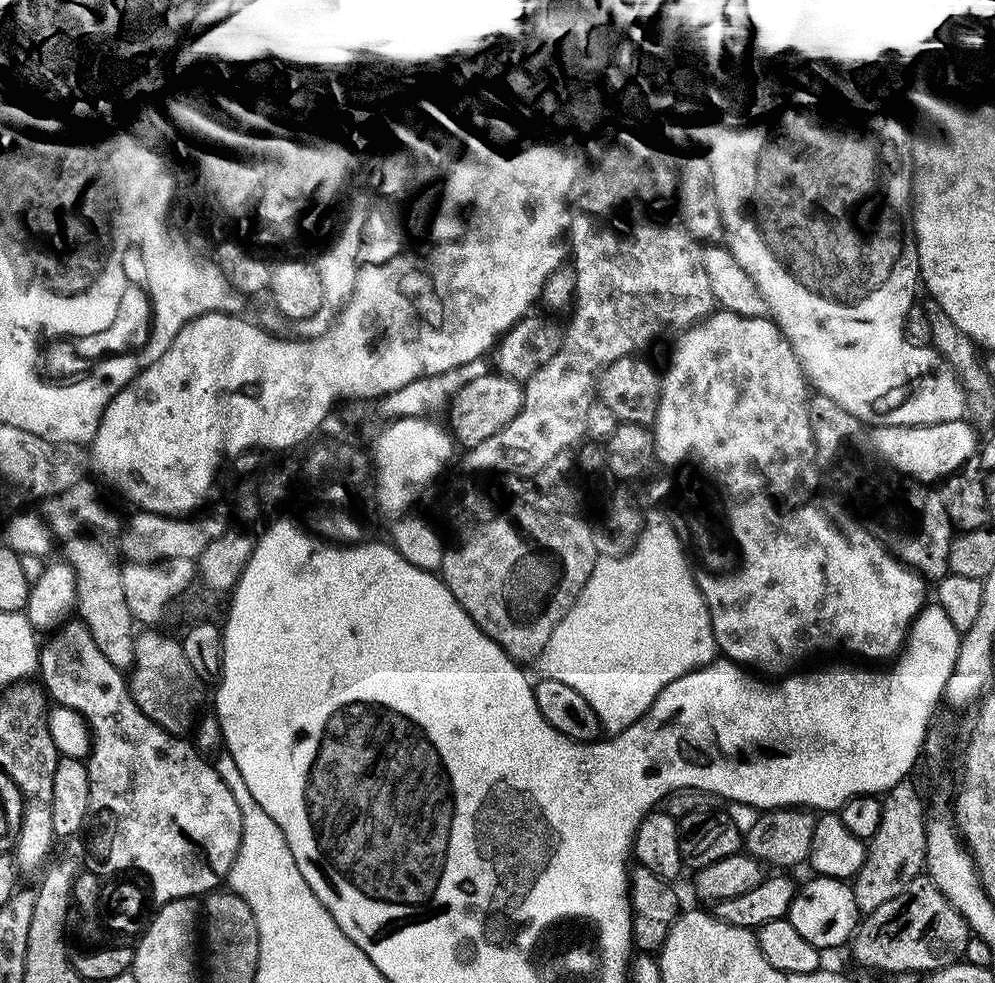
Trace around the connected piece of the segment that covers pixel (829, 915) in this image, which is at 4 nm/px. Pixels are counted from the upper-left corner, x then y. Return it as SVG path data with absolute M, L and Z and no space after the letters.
M813 875L812 880L801 883L796 889L796 896L790 902L787 919L806 942L815 948L840 948L849 943L856 935L858 925L862 920L862 913L858 902L852 893L851 883L835 880L829 876Z

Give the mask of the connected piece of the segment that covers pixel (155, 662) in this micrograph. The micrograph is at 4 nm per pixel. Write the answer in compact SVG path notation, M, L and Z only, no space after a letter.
M156 630L141 631L136 638L136 653L127 682L138 710L142 710L142 714L146 714L146 718L153 720L159 728L173 734L184 734L188 727L192 728L197 723L202 680L194 670L190 670L184 645L179 639L159 636Z

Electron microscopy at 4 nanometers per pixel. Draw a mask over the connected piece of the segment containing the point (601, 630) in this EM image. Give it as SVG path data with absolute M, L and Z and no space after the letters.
M649 515L644 522L644 528L640 532L640 536L637 537L636 543L633 544L630 551L624 553L622 556L609 556L607 558L597 559L596 564L592 567L592 573L590 574L590 578L586 582L586 586L581 590L578 594L578 598L572 604L572 608L569 612L565 614L562 618L562 622L558 622L558 626L554 626L554 634L550 634L550 642L546 642L546 646L544 649L540 651L540 655L538 657L538 665L540 664L540 673L539 675L543 678L554 678L554 682L563 682L566 686L571 686L573 690L578 690L578 694L582 694L582 698L586 700L590 704L590 710L594 710L594 714L596 715L596 719L600 721L600 727L603 729L605 733L615 734L623 730L626 726L630 726L634 723L635 720L643 712L647 710L648 707L654 702L654 698L658 698L658 694L667 684L670 682L674 682L674 678L682 678L682 674L686 674L687 672L693 672L695 668L700 668L704 664L708 664L712 660L717 659L718 649L716 647L716 639L714 638L714 632L712 630L712 623L710 622L710 618L708 617L708 608L704 604L704 599L702 598L702 594L700 593L700 589L696 587L696 581L692 579L692 570L688 567L688 562L686 559L686 553L684 547L680 545L680 540L676 537L676 532L672 528L671 519L664 518L664 520L659 520L658 517Z

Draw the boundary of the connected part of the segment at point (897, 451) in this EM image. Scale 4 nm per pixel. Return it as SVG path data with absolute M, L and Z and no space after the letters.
M961 418L937 424L919 424L918 426L873 427L870 435L872 444L885 462L898 470L903 476L925 482L943 482L949 476L957 475L971 460L978 456L977 429L967 419Z

